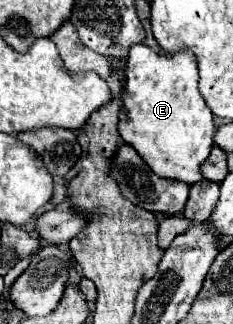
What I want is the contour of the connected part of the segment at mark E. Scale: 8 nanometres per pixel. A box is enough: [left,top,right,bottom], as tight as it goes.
[119,43,215,185]

